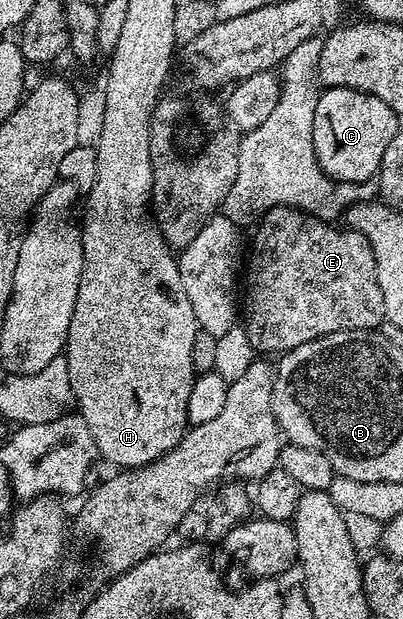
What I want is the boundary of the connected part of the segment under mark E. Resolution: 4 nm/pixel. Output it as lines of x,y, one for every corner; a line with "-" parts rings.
290,207
271,209
258,222
254,230
255,250
251,253
251,262
245,265
247,294
241,297
241,328
246,331
256,354
287,353
334,333
355,335
358,329
375,329
384,324
387,312
377,279
373,247
358,233
342,233
331,225
334,224

